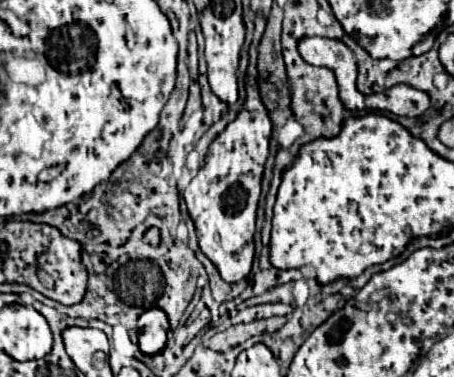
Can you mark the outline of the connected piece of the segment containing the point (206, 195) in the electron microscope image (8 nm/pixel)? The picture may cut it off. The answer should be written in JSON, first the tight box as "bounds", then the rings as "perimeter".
{"bounds":[183,38,271,284],"perimeter":[[[253,38],[249,50],[247,66],[247,84],[245,84],[245,104],[243,110],[231,120],[225,130],[209,144],[205,166],[197,172],[191,184],[185,188],[183,198],[189,210],[191,220],[195,222],[197,240],[201,252],[215,264],[221,278],[229,284],[243,280],[251,272],[255,246],[255,210],[261,194],[261,176],[263,166],[269,156],[269,136],[271,120],[261,102],[257,88],[257,44]]]}

